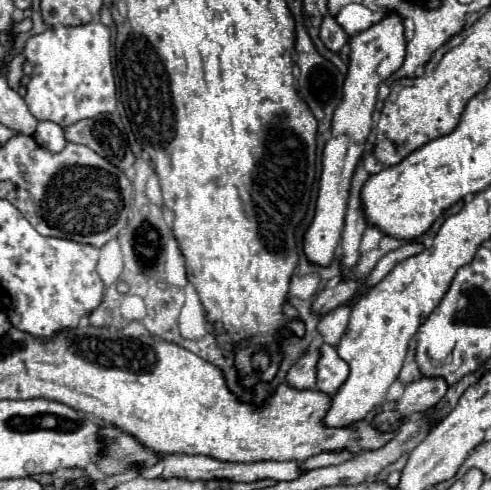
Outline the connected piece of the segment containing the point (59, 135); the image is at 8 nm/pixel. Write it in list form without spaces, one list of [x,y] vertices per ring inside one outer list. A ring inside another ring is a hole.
[[[42,121],[38,123],[38,129],[34,133],[34,139],[40,147],[46,147],[48,151],[62,151],[66,147],[66,139],[64,139],[64,131],[60,125],[52,123],[52,121]]]

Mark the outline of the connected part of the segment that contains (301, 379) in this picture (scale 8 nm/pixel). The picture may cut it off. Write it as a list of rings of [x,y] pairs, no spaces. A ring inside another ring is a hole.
[[[312,349],[308,353],[304,353],[294,367],[288,371],[286,381],[288,385],[296,387],[296,389],[314,389],[316,387],[316,367],[318,367],[318,359],[320,359],[320,349]]]

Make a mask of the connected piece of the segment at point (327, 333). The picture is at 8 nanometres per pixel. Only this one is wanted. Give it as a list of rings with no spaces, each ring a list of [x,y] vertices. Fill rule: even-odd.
[[[338,307],[338,309],[334,309],[322,317],[322,321],[318,323],[318,331],[324,337],[324,343],[338,345],[342,333],[346,331],[348,315],[350,315],[350,307]]]

